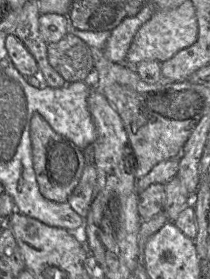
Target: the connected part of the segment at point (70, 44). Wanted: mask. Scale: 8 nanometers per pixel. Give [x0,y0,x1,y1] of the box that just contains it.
[47,33,94,83]

